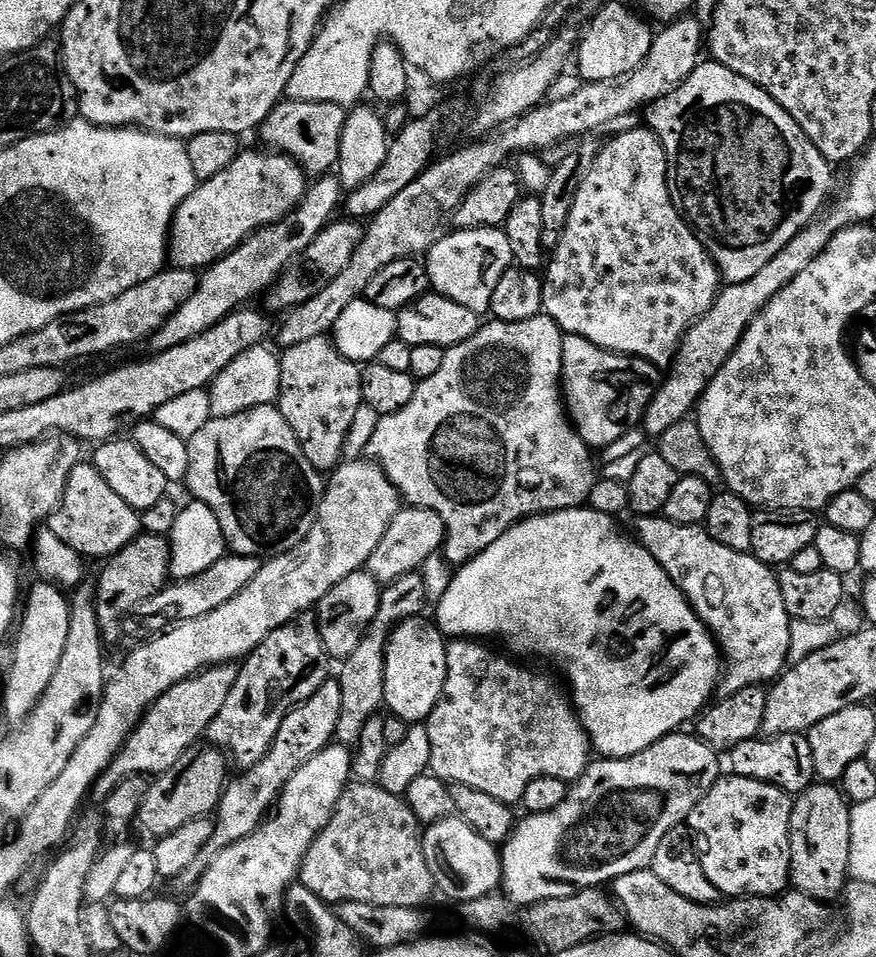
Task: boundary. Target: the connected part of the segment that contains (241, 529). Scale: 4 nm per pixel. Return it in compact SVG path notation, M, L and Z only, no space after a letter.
M260 405L232 417L213 416L187 442L190 470L186 488L193 492L191 495L195 499L214 510L218 526L222 526L225 545L235 555L257 558L285 556L304 541L306 534L310 534L318 518L326 480L317 468L310 466L310 458L302 454L302 446L298 446L298 438L294 438L294 430L290 430L290 422L282 418L279 407Z

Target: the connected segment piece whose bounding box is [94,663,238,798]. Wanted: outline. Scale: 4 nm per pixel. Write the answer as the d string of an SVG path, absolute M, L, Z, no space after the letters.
M235 663L219 664L217 668L206 668L189 680L178 682L178 686L170 686L170 690L166 690L166 694L156 699L144 713L140 725L128 735L123 750L117 753L109 768L96 781L95 795L106 798L123 780L131 776L155 778L177 767L186 754L193 751L192 743L207 733L218 710L226 706L226 698L230 698L230 690L234 690L237 671Z

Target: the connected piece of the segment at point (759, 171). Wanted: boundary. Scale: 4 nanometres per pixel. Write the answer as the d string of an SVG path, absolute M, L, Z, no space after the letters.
M700 63L682 86L654 101L646 115L647 127L659 138L666 154L670 198L715 260L725 285L741 284L746 278L754 278L754 274L817 219L829 203L833 165L822 158L794 118L770 98L768 91L734 74L734 70L726 66Z

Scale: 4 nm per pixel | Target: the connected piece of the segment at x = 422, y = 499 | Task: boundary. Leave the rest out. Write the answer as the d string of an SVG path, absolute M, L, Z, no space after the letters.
M543 314L526 318L526 322L502 322L489 319L466 342L447 349L442 358L442 367L430 378L419 381L414 390L414 398L398 414L380 417L374 430L374 438L368 443L367 459L380 465L380 469L390 478L390 482L400 493L401 501L413 508L434 510L444 523L444 547L442 555L449 565L469 564L482 550L494 546L506 530L510 530L522 520L531 516L543 516L546 512L561 512L571 508L583 508L590 498L598 479L598 464L592 461L593 449L576 433L562 399L562 346L565 333L560 331L552 319Z

